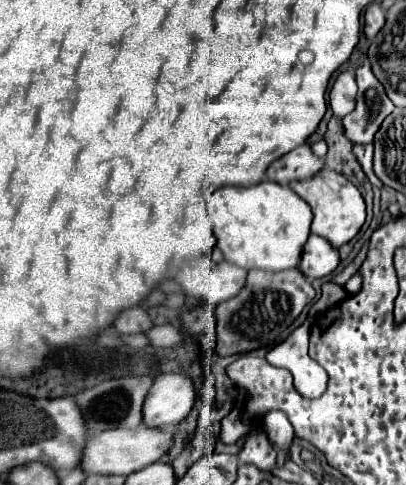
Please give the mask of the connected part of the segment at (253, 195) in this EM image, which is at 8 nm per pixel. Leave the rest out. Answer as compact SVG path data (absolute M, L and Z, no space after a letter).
M261 181L251 187L227 187L227 199L227 205L239 203L239 221L233 221L233 231L217 235L217 247L223 251L225 261L243 269L263 271L285 271L299 265L303 247L311 235L313 213L291 187L275 181Z

